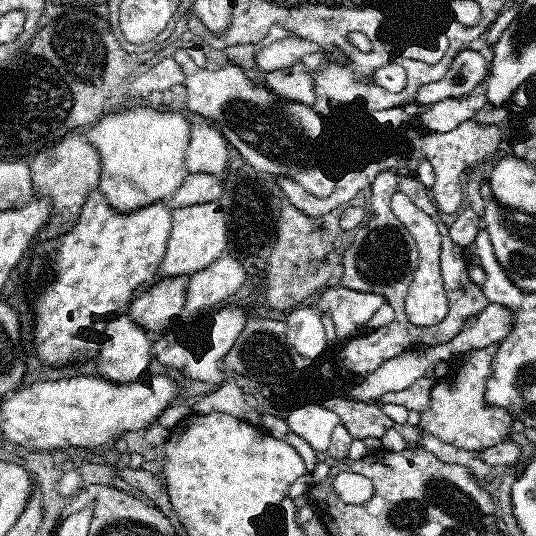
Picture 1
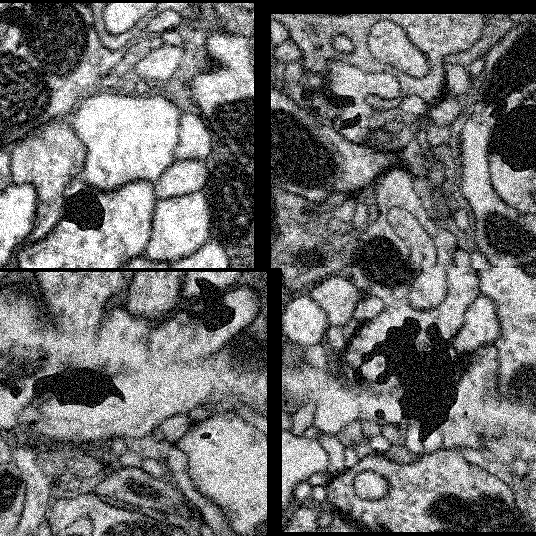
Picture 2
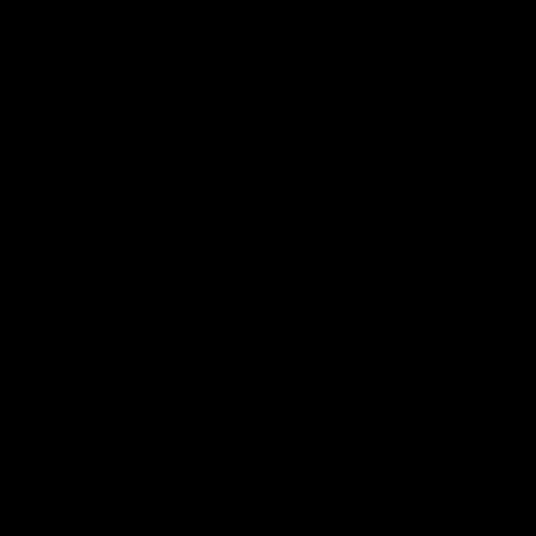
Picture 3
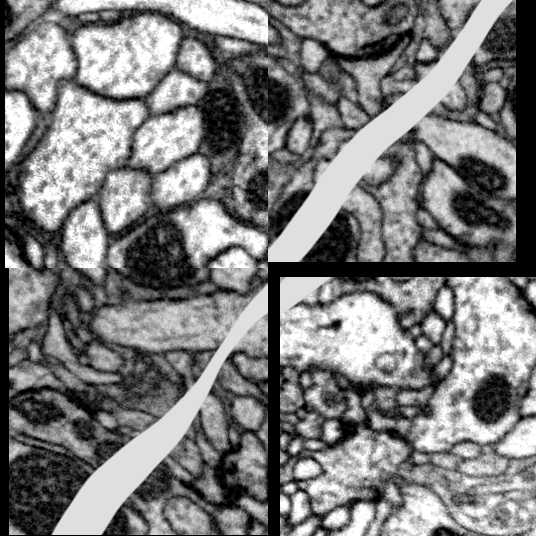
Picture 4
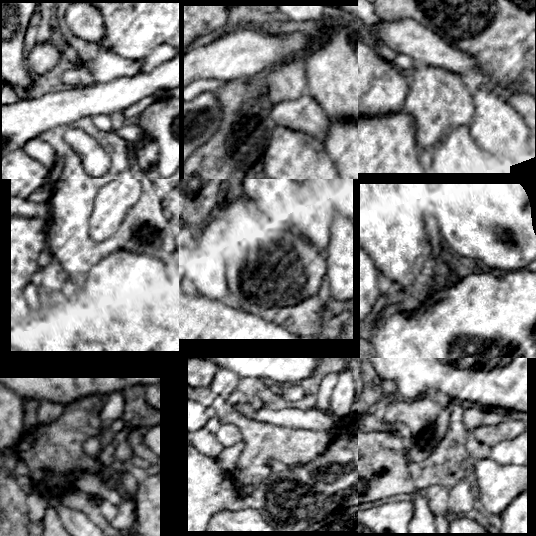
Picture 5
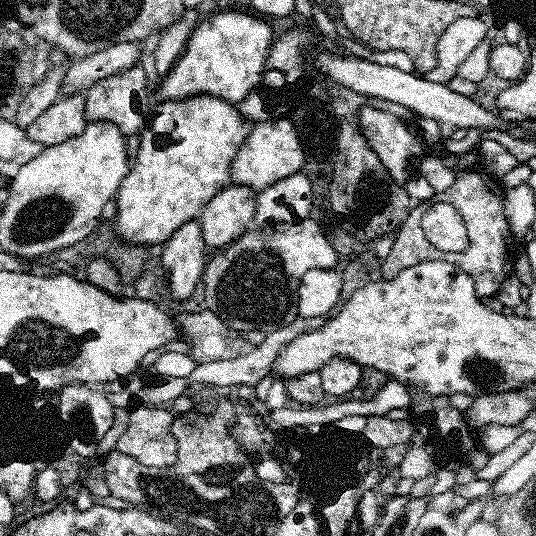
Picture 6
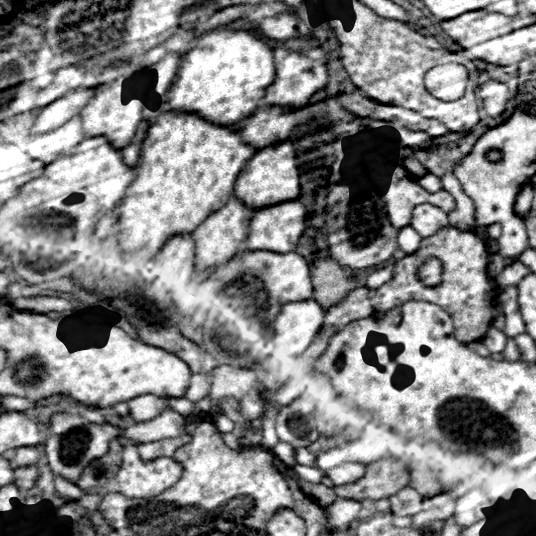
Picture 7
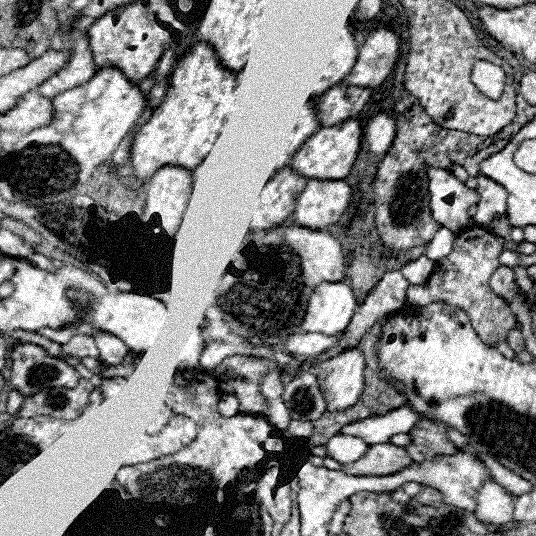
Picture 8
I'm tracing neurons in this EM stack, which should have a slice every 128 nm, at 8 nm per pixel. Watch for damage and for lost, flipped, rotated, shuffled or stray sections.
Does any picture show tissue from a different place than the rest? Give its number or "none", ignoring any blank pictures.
none

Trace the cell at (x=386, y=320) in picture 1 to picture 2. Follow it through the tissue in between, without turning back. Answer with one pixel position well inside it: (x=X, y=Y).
(x=370, y=308)

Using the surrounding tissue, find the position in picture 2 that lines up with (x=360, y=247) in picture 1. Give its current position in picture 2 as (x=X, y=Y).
(x=353, y=260)

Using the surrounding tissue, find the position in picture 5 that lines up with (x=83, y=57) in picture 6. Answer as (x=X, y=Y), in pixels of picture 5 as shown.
(x=472, y=48)

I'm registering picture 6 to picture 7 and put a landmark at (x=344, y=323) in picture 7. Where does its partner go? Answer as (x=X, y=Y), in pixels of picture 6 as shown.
(x=362, y=283)

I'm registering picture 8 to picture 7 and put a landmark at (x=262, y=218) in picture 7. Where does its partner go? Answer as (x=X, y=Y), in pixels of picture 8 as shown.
(x=304, y=203)

